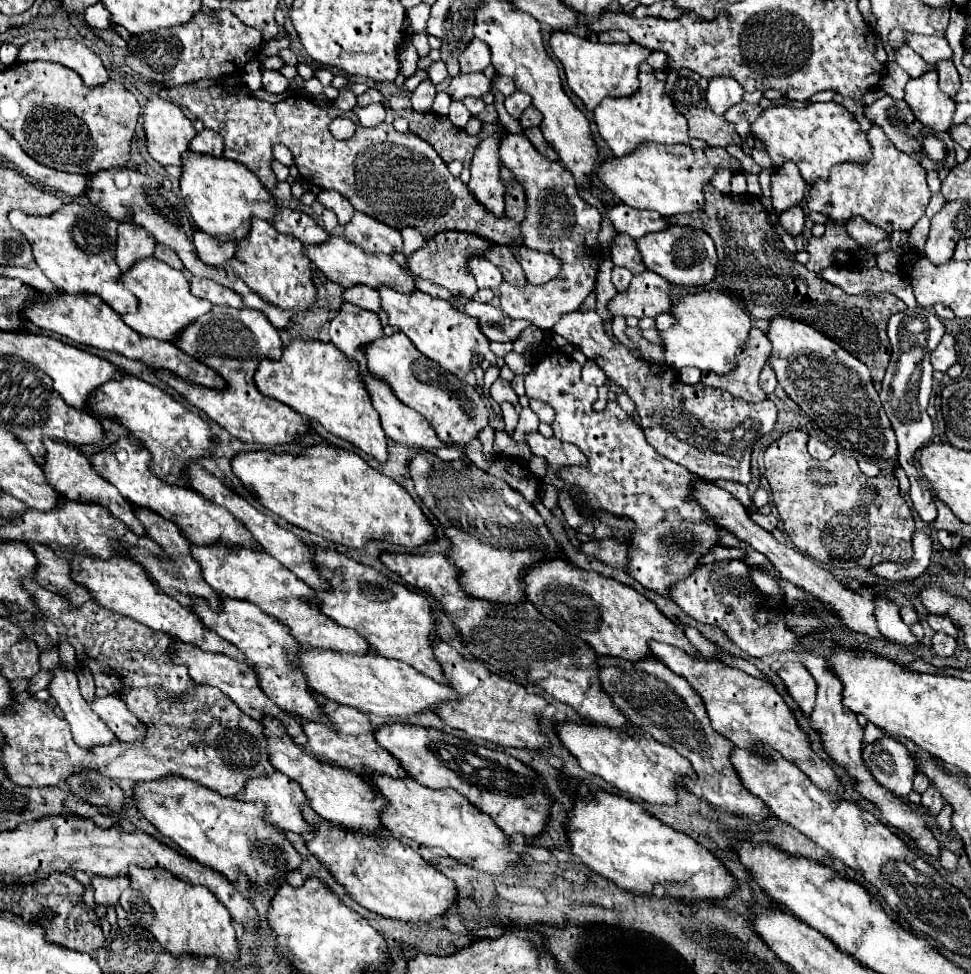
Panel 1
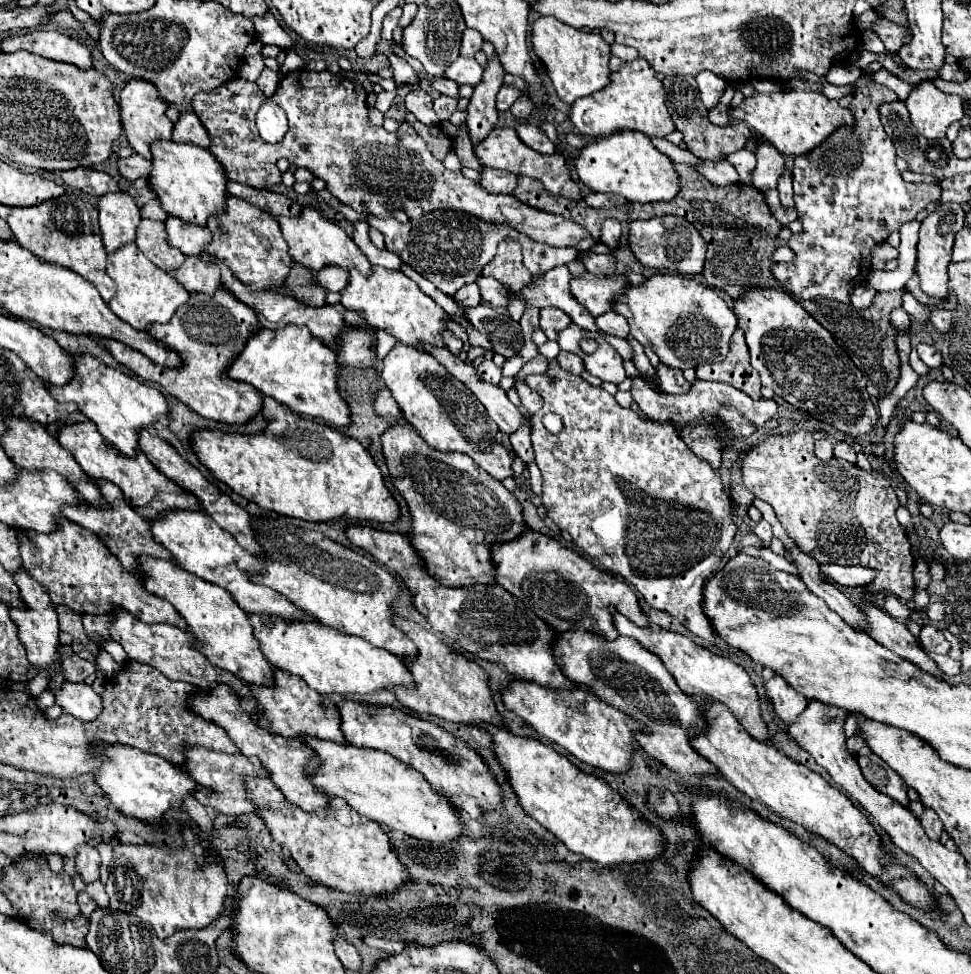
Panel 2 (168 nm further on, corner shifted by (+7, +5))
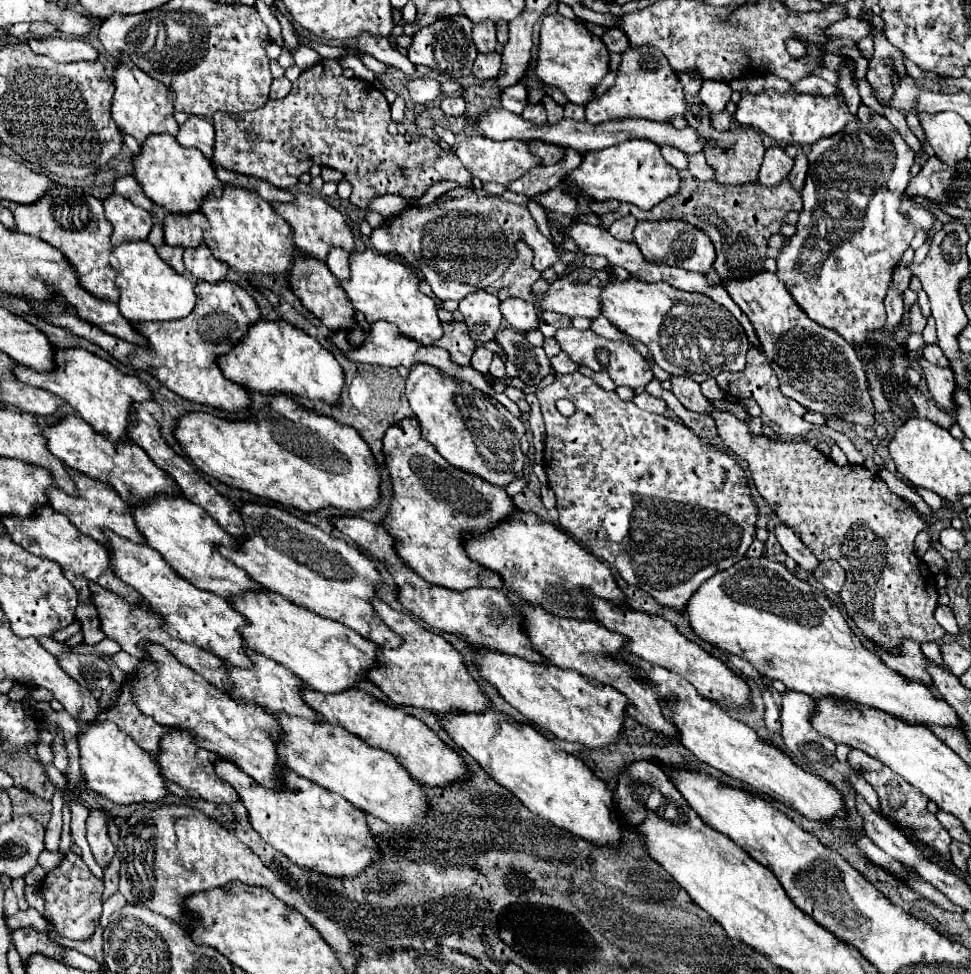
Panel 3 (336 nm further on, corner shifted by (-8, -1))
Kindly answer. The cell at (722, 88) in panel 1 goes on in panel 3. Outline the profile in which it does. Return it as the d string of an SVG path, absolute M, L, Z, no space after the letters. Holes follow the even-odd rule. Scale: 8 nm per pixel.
M704 80L702 90L698 92L698 98L706 104L710 112L722 112L730 96L732 96L732 88L728 86L728 82L720 82L720 80Z

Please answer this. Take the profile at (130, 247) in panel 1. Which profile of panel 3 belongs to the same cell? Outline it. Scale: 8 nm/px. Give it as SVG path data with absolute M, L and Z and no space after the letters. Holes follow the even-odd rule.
M110 194L104 200L104 216L112 222L112 244L120 246L124 242L146 240L152 228L152 216L144 208L134 206L120 194Z

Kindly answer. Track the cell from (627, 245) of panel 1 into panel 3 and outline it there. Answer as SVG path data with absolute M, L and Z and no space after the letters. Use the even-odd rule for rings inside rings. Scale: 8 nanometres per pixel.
M622 216L618 220L614 220L608 228L608 232L618 238L618 240L624 240L624 242L630 242L632 240L632 232L634 232L634 226L636 226L636 218L634 216Z

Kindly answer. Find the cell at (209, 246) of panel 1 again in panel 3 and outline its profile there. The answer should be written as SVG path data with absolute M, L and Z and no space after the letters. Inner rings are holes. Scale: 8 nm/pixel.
M170 212L166 214L162 226L164 226L164 244L182 248L202 244L202 232L204 228L208 228L208 224L204 224L202 212L188 212L188 214Z

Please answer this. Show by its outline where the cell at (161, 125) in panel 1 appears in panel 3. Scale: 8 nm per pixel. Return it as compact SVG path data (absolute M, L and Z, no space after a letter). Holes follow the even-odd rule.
M122 58L120 64L114 70L114 96L112 96L112 118L118 124L118 128L130 136L136 138L138 144L142 144L150 134L172 134L176 136L178 124L174 120L174 106L172 106L172 92L160 84L158 80L144 74L132 60Z

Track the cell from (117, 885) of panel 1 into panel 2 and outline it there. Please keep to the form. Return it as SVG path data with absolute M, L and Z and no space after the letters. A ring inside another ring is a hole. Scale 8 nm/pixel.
M81 846L81 850L77 852L77 874L81 876L81 880L85 884L91 884L95 880L99 880L99 868L101 868L101 856L97 852L97 848L93 846Z

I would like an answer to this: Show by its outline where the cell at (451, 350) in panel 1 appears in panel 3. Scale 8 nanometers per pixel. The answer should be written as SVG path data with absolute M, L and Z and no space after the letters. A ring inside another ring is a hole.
M366 248L350 256L350 278L342 280L340 286L352 300L356 312L362 312L370 324L386 320L396 324L400 336L430 346L442 336L440 320L436 314L436 302L418 290L418 278L400 262L386 258L384 254Z

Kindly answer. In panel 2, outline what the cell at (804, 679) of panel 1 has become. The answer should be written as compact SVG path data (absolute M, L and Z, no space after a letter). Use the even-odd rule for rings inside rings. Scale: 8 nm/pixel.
M775 674L767 684L767 694L773 702L775 714L785 722L785 724L793 724L795 718L805 710L807 706L807 698L801 698L801 694L797 694L793 690L793 686L789 686L789 682L781 676Z

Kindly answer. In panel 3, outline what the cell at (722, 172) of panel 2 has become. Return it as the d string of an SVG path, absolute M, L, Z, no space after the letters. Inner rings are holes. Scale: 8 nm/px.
M690 154L688 156L688 170L700 180L712 180L712 168L704 162L704 154Z

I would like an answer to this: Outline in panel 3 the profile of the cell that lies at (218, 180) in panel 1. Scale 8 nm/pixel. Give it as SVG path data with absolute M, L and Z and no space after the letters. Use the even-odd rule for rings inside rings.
M152 134L146 138L146 142L140 148L140 154L134 156L134 178L142 186L144 194L152 198L158 206L162 206L166 212L194 212L200 210L200 204L210 192L220 194L222 192L222 182L216 178L212 162L196 150L188 150L178 144L178 140L170 134Z

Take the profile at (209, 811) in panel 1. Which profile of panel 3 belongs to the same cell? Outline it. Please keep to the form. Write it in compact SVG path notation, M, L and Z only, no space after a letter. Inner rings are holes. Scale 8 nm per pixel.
M104 720L102 724L90 724L86 730L76 734L80 748L80 768L86 782L86 788L92 792L116 802L116 804L132 804L132 802L158 802L168 790L164 778L158 772L156 760L144 752L136 742L122 732L114 722Z

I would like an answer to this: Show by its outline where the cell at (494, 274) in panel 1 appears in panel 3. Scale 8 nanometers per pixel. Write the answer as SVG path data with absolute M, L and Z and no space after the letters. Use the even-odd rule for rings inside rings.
M508 298L500 304L500 310L504 320L518 332L528 332L538 328L538 312L526 300Z

